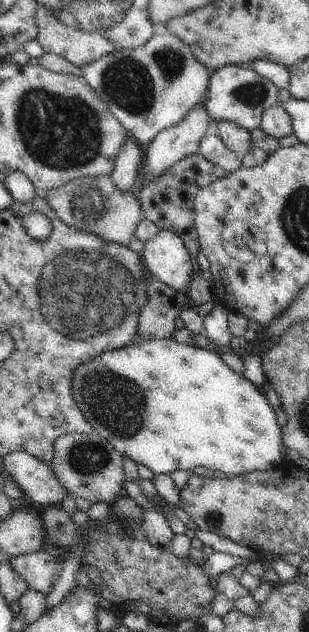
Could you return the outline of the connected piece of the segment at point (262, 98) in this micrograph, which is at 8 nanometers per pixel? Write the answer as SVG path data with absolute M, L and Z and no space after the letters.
M225 65L212 72L204 95L207 97L202 98L205 99L203 107L207 109L209 121L231 121L249 132L260 128L263 113L279 103L279 89L269 79L258 75L251 67L240 65Z

